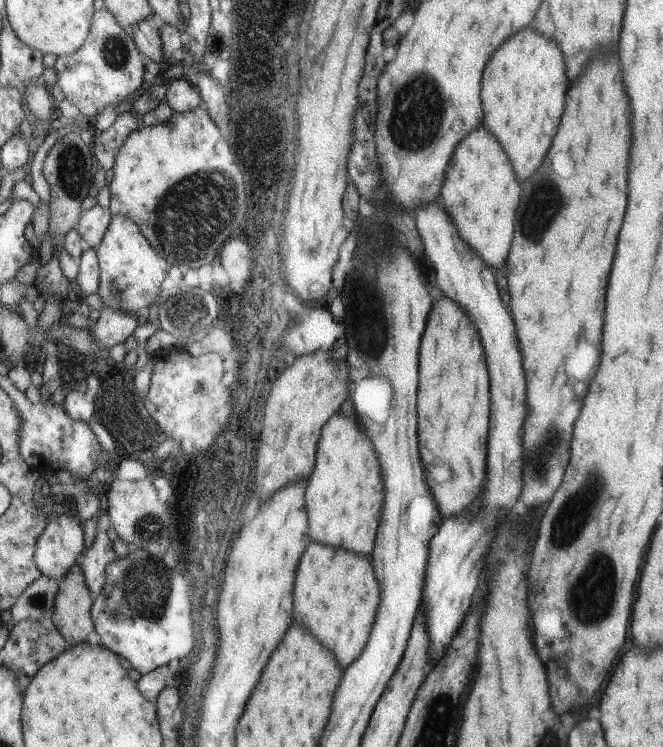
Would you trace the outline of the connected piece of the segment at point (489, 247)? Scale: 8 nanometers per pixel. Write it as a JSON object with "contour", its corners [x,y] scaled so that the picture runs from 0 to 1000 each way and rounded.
{"contour":[[[730,171],[715,174],[715,179],[706,179],[706,185],[688,195],[682,222],[676,222],[676,244],[670,244],[670,260],[664,260],[661,270],[670,270],[692,313],[722,337],[724,345],[742,356],[742,361],[754,361],[772,324],[784,249],[760,201]]]}

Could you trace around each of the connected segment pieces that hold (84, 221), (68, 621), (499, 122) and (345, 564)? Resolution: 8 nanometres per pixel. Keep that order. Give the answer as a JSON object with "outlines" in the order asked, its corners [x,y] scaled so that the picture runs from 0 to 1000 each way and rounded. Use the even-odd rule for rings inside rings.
{"outlines":[[[[148,272],[121,288],[115,307],[131,328],[130,332],[146,333],[151,329],[169,289],[163,278],[155,278]]],[[[116,754],[92,775],[77,823],[107,865],[130,859],[133,849],[142,846],[143,833],[139,833],[142,825],[136,825],[136,811],[139,801],[130,787],[130,771]]],[[[793,35],[784,46],[775,46],[748,67],[748,78],[736,83],[736,94],[730,94],[730,169],[760,190],[760,201],[766,201],[766,212],[772,212],[772,222],[778,222],[778,233],[784,233],[784,244],[799,238],[808,225],[817,220],[836,179],[842,177],[845,158],[854,142],[854,118],[857,104],[851,99],[851,80],[845,64],[836,54],[814,48],[811,40]]],[[[483,728],[465,731],[459,752],[452,752],[452,768],[446,768],[443,833],[465,838],[465,843],[513,881],[513,892],[525,894],[546,876],[561,843],[570,803],[570,779],[555,747]]]]}

